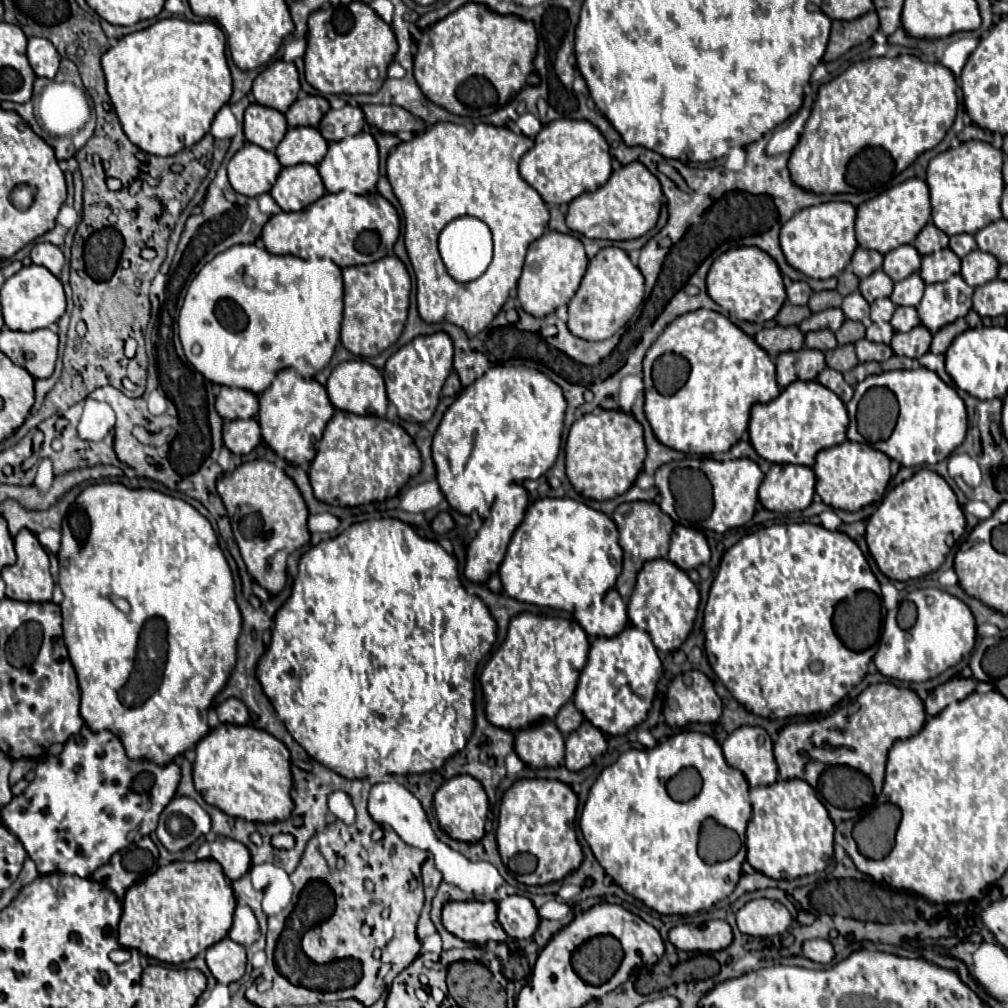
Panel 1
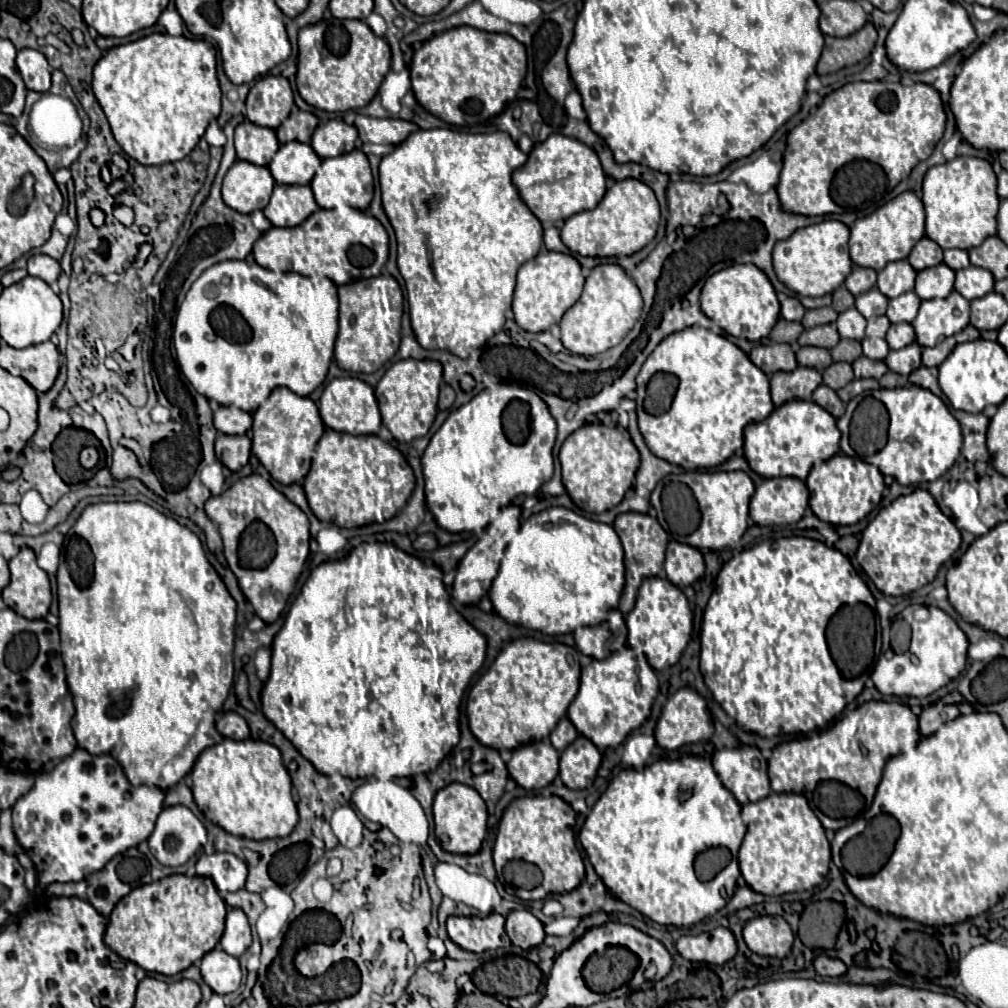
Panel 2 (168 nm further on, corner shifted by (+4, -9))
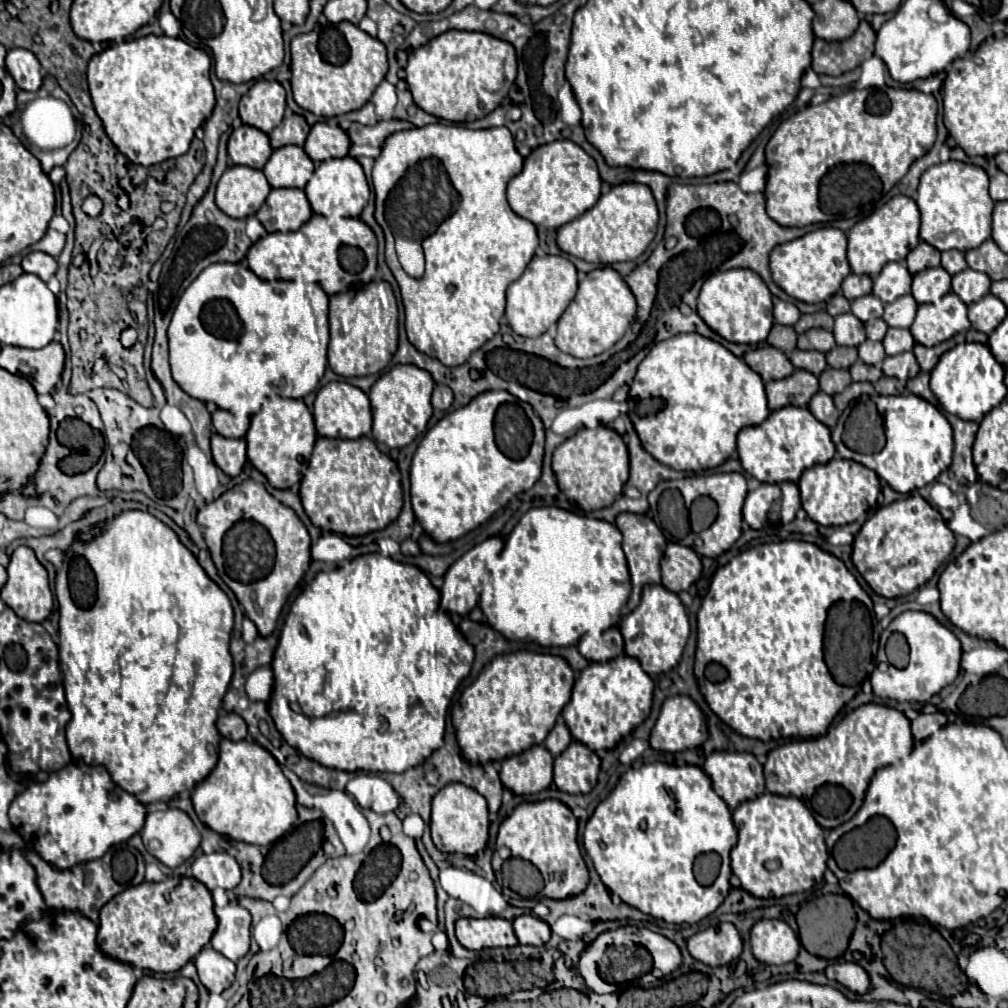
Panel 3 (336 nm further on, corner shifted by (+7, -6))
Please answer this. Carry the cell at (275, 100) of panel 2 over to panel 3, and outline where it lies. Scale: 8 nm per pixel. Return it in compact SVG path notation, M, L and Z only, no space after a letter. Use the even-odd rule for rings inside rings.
M258 80L240 100L242 122L266 134L280 124L284 110L286 92L276 80Z

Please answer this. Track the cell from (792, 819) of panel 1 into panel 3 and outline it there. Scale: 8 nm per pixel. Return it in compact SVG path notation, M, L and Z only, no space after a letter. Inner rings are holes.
M764 792L762 796L758 796L754 800L742 802L738 806L738 814L736 814L736 810L732 812L732 818L734 818L734 822L738 818L738 826L736 826L738 844L732 848L732 872L740 878L742 888L746 892L750 892L756 898L772 898L772 896L780 898L780 896L788 896L794 892L804 892L804 890L812 888L818 880L822 880L829 858L824 830L818 826L818 822L814 820L814 816L810 814L810 810L804 806L804 802L800 798ZM766 860L780 860L780 868L768 870L764 866Z

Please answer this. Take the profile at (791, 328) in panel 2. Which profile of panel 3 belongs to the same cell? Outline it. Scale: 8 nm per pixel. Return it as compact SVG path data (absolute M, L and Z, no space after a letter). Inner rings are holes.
M774 324L770 334L768 334L768 344L774 348L780 348L782 352L790 354L796 348L796 338L798 334L794 332L792 326L784 326L784 324Z

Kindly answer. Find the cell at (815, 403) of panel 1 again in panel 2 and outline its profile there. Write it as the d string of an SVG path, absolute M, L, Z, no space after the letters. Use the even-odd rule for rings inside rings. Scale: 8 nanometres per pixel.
M789 401L765 421L745 427L745 459L761 477L797 477L805 481L815 461L827 461L839 453L839 429L835 419L813 401Z

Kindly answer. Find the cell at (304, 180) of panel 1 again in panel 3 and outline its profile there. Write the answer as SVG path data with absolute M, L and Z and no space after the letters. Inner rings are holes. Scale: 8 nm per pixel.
M272 188L256 218L268 232L298 230L312 216L310 202L300 188Z

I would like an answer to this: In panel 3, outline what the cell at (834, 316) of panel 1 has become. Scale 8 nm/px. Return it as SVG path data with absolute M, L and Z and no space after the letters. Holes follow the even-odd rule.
M812 328L804 334L798 336L798 348L800 350L818 350L818 352L828 352L836 346L836 340L832 332L824 328Z

